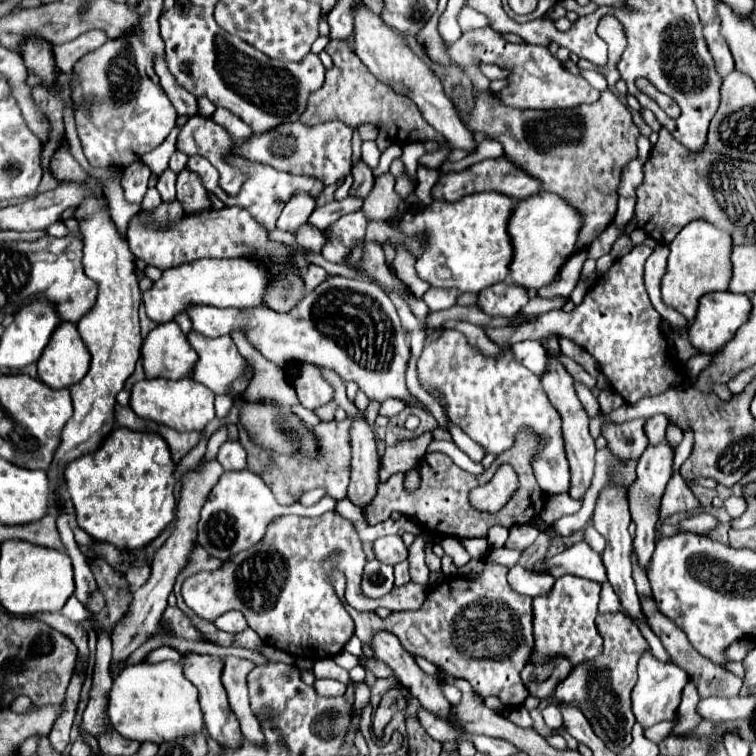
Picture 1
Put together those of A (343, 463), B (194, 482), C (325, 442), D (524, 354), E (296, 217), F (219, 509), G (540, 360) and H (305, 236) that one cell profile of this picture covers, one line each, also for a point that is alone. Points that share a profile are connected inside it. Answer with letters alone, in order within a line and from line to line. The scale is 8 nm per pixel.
A C
B
D G
E
F
H

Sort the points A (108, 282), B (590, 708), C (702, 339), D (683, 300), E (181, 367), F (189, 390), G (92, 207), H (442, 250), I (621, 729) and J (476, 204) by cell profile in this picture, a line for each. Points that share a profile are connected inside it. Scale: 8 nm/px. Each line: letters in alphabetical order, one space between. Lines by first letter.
A G
B I
C
D
E
F
H J

